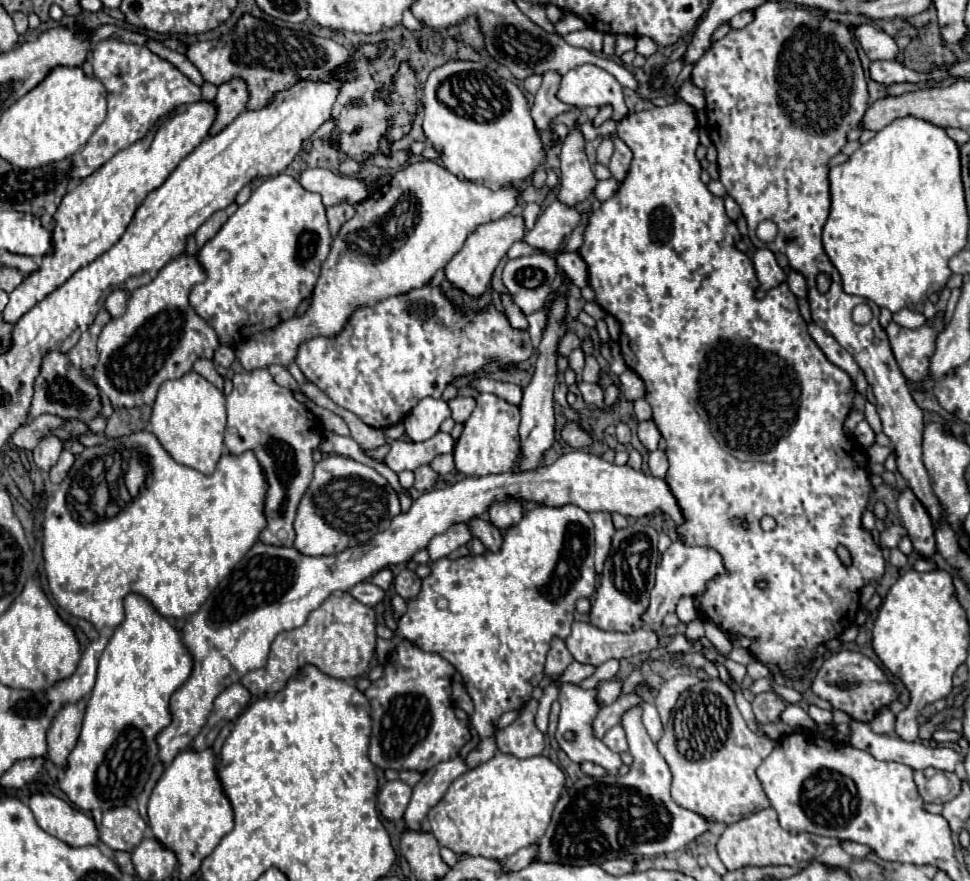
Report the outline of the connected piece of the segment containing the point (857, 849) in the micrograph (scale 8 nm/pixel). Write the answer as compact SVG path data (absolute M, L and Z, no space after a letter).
M843 843L843 849L849 853L849 855L853 855L853 857L867 857L869 853L871 853L871 847L867 847L867 845L859 845L859 843Z

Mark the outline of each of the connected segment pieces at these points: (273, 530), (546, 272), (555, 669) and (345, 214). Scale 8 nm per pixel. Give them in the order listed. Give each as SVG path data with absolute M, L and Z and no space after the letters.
M267 369L241 371L233 375L233 391L227 397L227 427L225 447L229 453L239 455L253 451L267 475L269 491L265 497L267 527L259 539L275 547L293 547L295 531L293 521L297 505L313 479L313 457L311 453L319 447L321 423L319 419L297 403L289 389L277 385L269 377Z
M523 255L505 263L503 283L523 313L531 315L543 309L547 295L553 291L557 271L559 265L551 255Z
M555 637L551 641L551 649L547 653L547 663L545 663L545 675L549 677L557 677L561 675L569 663L573 663L573 655L569 653L569 649L565 647L565 641Z
M341 203L341 205L327 207L329 231L331 231L331 235L333 235L333 237L337 235L339 227L341 227L341 225L343 225L347 219L351 219L351 217L353 217L353 213L355 213L355 209L353 209L353 205L349 205L349 203Z

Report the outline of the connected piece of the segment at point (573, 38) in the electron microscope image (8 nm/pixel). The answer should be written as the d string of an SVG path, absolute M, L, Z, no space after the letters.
M583 29L583 31L573 31L569 35L565 35L565 41L573 47L583 47L589 49L593 53L601 53L601 43L603 43L603 33L595 31L595 29Z

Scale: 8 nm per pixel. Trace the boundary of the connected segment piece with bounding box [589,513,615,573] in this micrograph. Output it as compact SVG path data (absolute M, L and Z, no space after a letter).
M591 513L589 517L595 525L595 573L601 573L607 553L611 549L611 539L613 539L615 527L613 527L609 513Z

